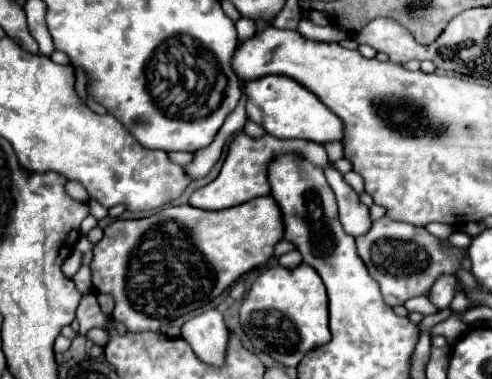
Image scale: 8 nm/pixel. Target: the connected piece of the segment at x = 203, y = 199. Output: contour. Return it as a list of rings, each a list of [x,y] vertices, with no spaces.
[[[240,132],[228,148],[228,154],[226,154],[226,160],[222,164],[218,178],[214,182],[206,184],[204,188],[198,188],[190,196],[190,204],[196,208],[202,208],[202,210],[226,210],[226,208],[244,204],[252,198],[268,196],[270,194],[268,164],[280,154],[298,154],[298,156],[310,160],[312,164],[318,164],[318,168],[326,168],[326,164],[330,162],[326,156],[326,150],[320,144],[314,144],[312,140],[280,140],[270,134],[254,140],[254,138],[246,136],[244,132]]]

